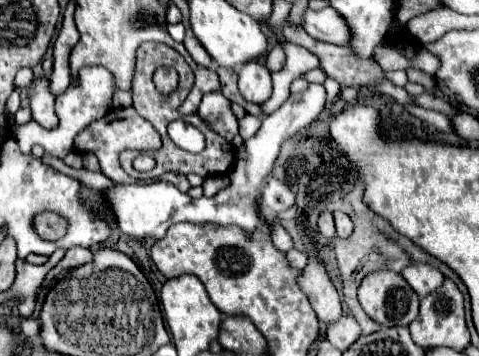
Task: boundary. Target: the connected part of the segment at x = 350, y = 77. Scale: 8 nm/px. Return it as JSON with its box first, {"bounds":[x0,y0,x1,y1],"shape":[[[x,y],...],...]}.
{"bounds":[284,22,416,106],"shape":[[[288,22],[284,24],[284,36],[286,36],[288,42],[296,42],[296,44],[308,48],[312,54],[316,54],[316,56],[320,58],[320,64],[324,66],[326,74],[328,74],[330,78],[334,78],[336,82],[340,82],[342,88],[346,88],[346,86],[364,88],[364,86],[370,86],[370,84],[372,84],[376,92],[380,92],[380,94],[384,94],[384,96],[392,96],[392,98],[394,98],[398,104],[402,104],[402,106],[404,106],[404,104],[416,104],[414,98],[412,98],[404,88],[394,86],[394,84],[384,76],[384,70],[374,62],[374,58],[354,58],[354,54],[350,54],[348,46],[334,46],[334,44],[318,42],[318,40],[310,38],[310,34],[306,34],[306,32],[300,30],[300,28],[290,26]]]}

